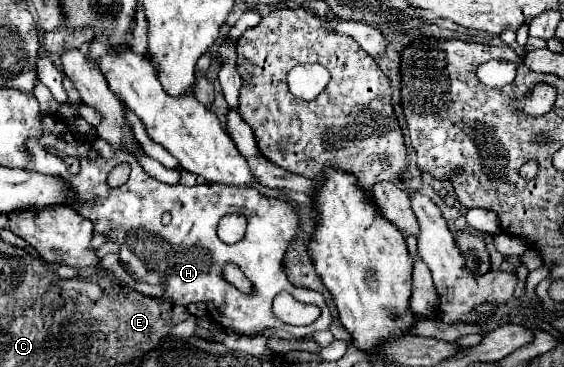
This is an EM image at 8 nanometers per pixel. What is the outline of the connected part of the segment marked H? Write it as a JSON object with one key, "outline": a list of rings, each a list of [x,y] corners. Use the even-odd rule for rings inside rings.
{"outline":[[[45,115],[45,119],[41,119],[41,135],[37,139],[29,139],[29,143],[25,143],[25,151],[29,151],[29,171],[57,175],[69,183],[69,191],[73,191],[73,199],[77,199],[79,213],[93,221],[95,233],[119,247],[119,261],[131,277],[165,287],[161,301],[177,305],[205,303],[219,325],[241,335],[263,335],[265,327],[275,327],[289,331],[295,337],[307,337],[313,331],[329,329],[333,323],[331,311],[321,293],[295,287],[287,279],[283,259],[289,241],[297,233],[297,213],[287,201],[267,197],[261,191],[247,187],[237,189],[209,183],[183,187],[159,183],[149,177],[127,151],[113,151],[113,147],[103,143],[101,137],[95,137],[95,141],[81,141],[71,133],[69,125],[55,115]],[[45,145],[53,151],[45,151]],[[65,157],[77,157],[81,161],[79,175],[71,175],[67,171]],[[117,163],[131,165],[129,181],[121,187],[109,187],[107,175]],[[163,213],[171,215],[169,223],[163,223]],[[229,213],[237,213],[247,219],[243,239],[233,245],[223,243],[215,233],[217,223]],[[229,263],[237,265],[253,283],[253,293],[241,293],[233,283],[221,279],[221,271]],[[281,291],[291,293],[301,303],[317,305],[321,309],[321,317],[307,327],[295,327],[279,321],[273,315],[273,299]]]}

